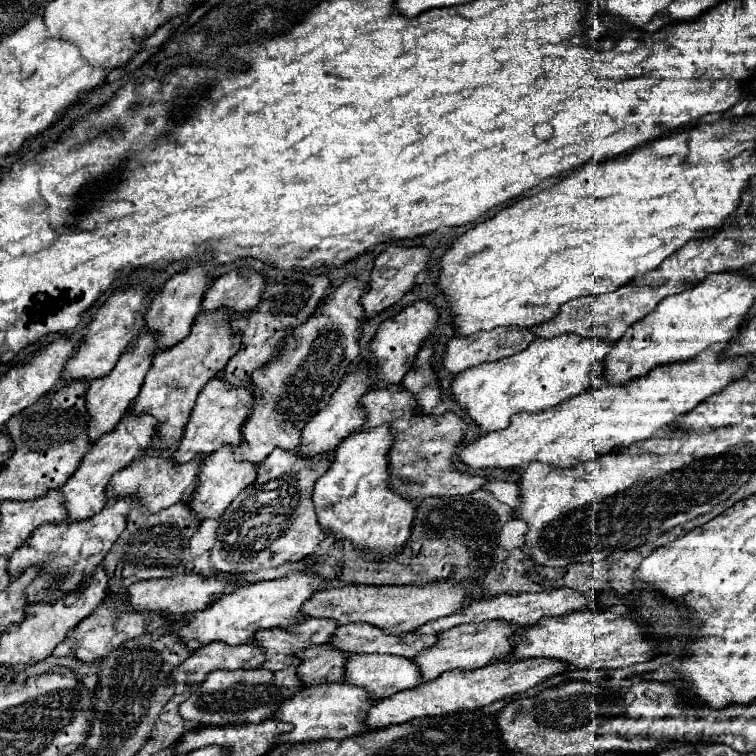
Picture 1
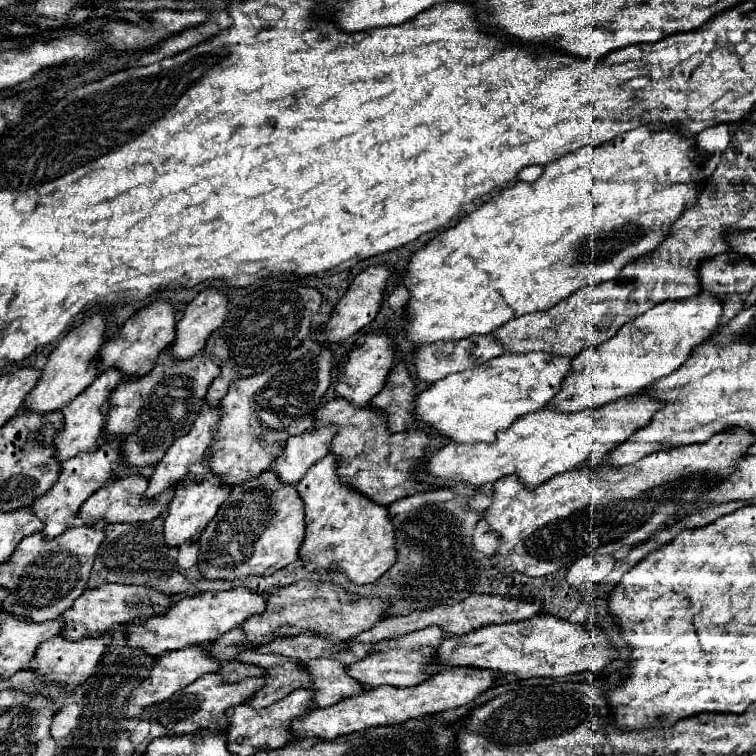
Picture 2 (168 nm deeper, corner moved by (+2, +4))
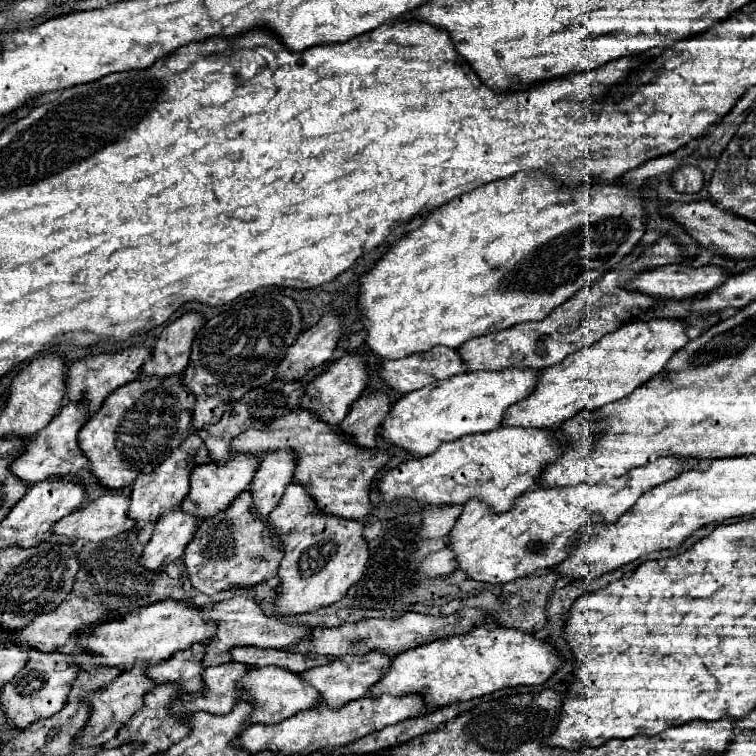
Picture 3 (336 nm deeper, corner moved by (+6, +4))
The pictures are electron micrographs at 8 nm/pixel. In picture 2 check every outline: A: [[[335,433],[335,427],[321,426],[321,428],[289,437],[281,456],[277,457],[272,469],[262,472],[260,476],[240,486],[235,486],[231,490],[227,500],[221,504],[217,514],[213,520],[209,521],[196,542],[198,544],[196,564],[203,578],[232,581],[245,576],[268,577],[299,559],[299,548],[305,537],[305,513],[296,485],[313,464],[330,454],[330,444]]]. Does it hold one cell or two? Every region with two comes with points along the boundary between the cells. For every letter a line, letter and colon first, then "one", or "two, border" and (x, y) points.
A: two, border (272, 469), (282, 485), (295, 485)

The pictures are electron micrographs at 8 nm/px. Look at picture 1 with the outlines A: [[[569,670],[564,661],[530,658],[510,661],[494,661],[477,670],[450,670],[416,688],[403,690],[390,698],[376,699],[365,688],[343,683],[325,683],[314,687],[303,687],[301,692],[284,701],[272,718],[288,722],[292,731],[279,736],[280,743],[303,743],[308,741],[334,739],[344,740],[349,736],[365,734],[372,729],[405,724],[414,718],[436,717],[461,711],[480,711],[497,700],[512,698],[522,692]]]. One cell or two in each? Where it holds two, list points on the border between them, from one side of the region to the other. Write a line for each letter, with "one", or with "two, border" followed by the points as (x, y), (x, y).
A: two, border (378, 699), (366, 714), (365, 721), (371, 729)

